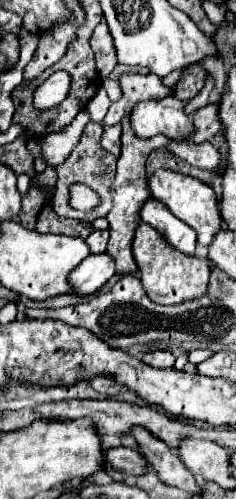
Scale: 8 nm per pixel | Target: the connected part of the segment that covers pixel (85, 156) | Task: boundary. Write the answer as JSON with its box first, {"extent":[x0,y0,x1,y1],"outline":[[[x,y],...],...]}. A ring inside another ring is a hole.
{"extent":[53,123,117,223],"outline":[[[87,123],[85,131],[83,131],[83,137],[79,141],[79,145],[73,149],[73,153],[69,155],[69,159],[57,167],[57,173],[59,173],[59,181],[55,185],[55,199],[53,199],[53,209],[61,215],[61,217],[73,217],[73,219],[79,219],[79,221],[87,221],[91,223],[93,219],[97,217],[105,217],[111,209],[111,193],[109,193],[109,187],[113,183],[113,177],[115,177],[115,163],[117,163],[117,157],[107,153],[101,143],[99,143],[99,137],[103,133],[103,127],[97,125],[97,123]],[[75,183],[81,183],[81,185],[87,185],[91,187],[97,195],[99,195],[99,205],[93,207],[91,211],[77,211],[69,205],[69,189],[71,185]]]}

